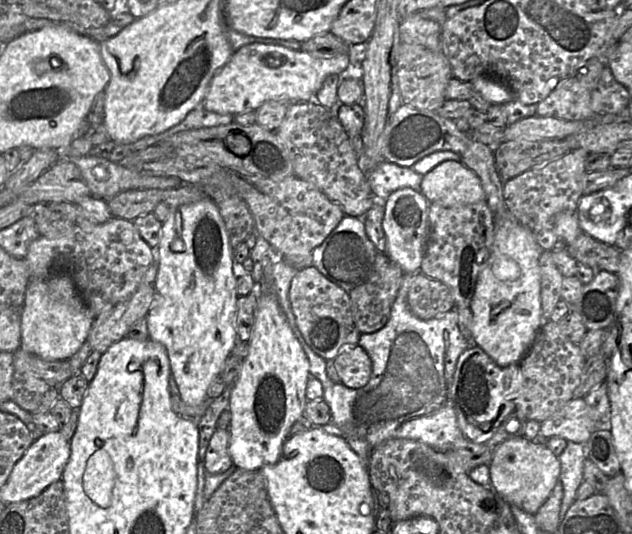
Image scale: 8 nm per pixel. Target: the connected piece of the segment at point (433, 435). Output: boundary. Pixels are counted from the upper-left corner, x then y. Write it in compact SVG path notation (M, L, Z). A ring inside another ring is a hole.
M271 251L272 289L309 360L310 375L322 384L323 400L330 408L331 423L341 431L342 437L362 437L372 448L389 439L419 441L438 452L459 448L466 438L457 423L453 376L458 358L470 346L470 341L459 330L457 311L452 309L428 320L416 317L408 306L408 292L414 274L404 274L386 325L374 333L360 335L358 345L371 359L372 375L366 386L351 389L329 379L326 360L307 345L297 328L289 289L298 271Z

